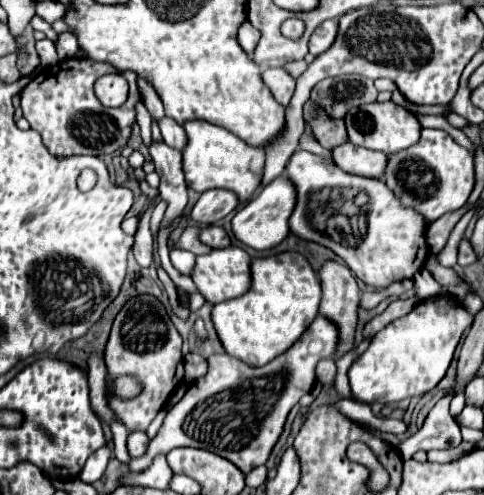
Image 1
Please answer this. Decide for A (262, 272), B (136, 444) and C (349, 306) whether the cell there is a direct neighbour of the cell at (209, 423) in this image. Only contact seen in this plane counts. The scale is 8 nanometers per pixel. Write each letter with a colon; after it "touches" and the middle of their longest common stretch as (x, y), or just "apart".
A: touches (277, 355)
B: touches (144, 452)
C: touches (336, 327)

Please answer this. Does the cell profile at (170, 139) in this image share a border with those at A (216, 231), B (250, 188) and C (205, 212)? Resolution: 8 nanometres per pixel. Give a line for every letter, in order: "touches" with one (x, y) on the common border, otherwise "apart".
A: apart
B: touches (187, 137)
C: apart

